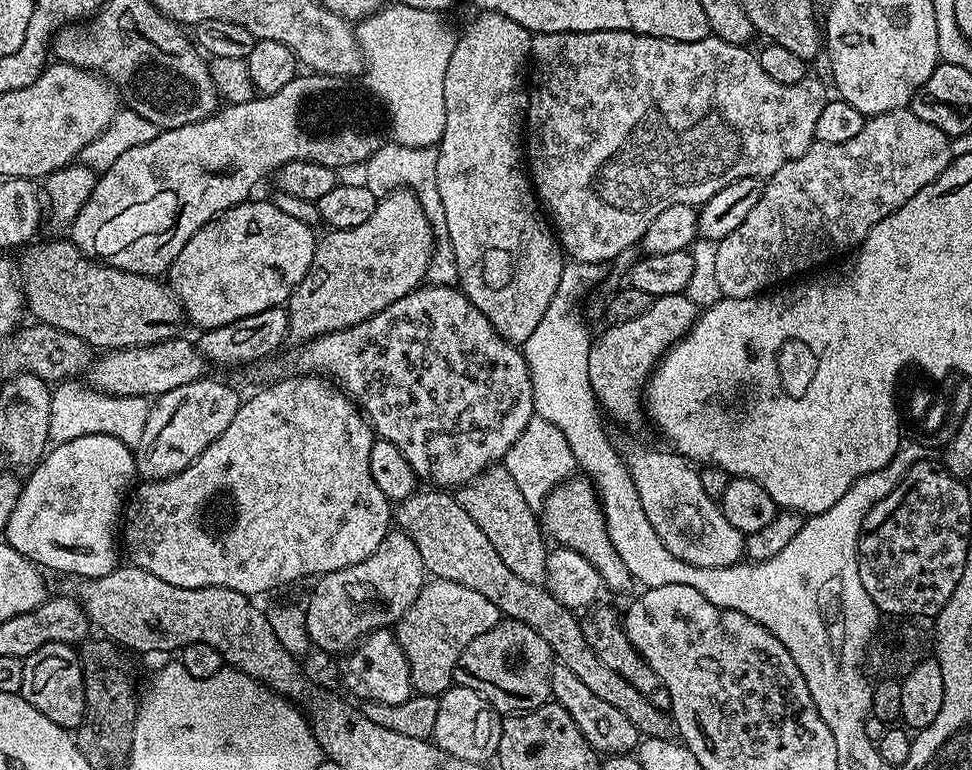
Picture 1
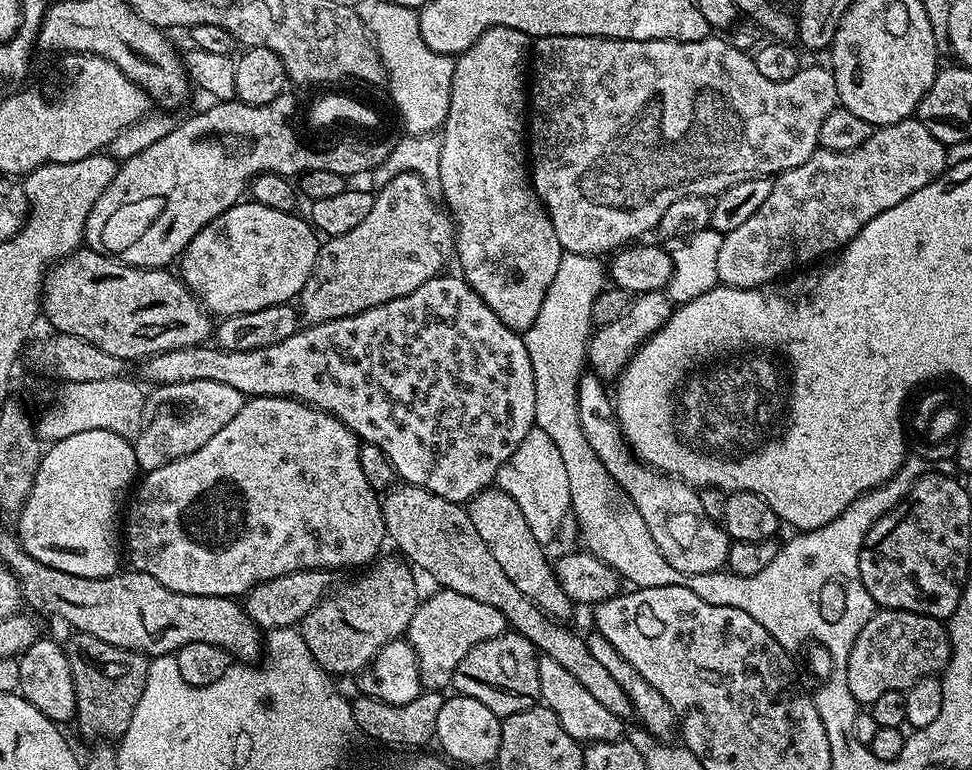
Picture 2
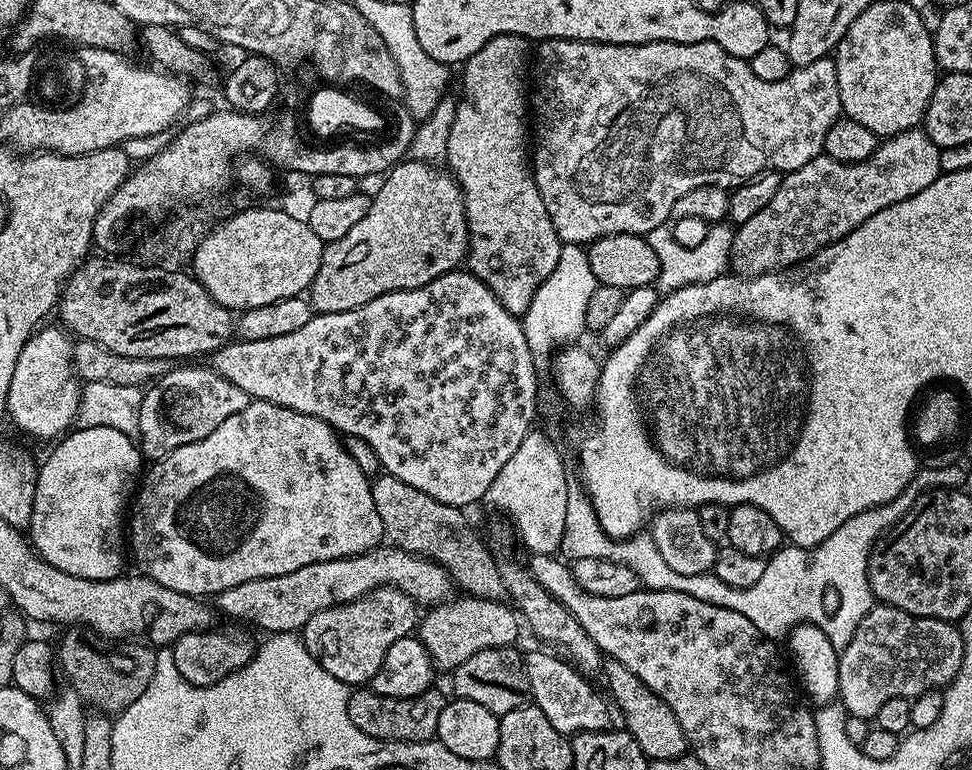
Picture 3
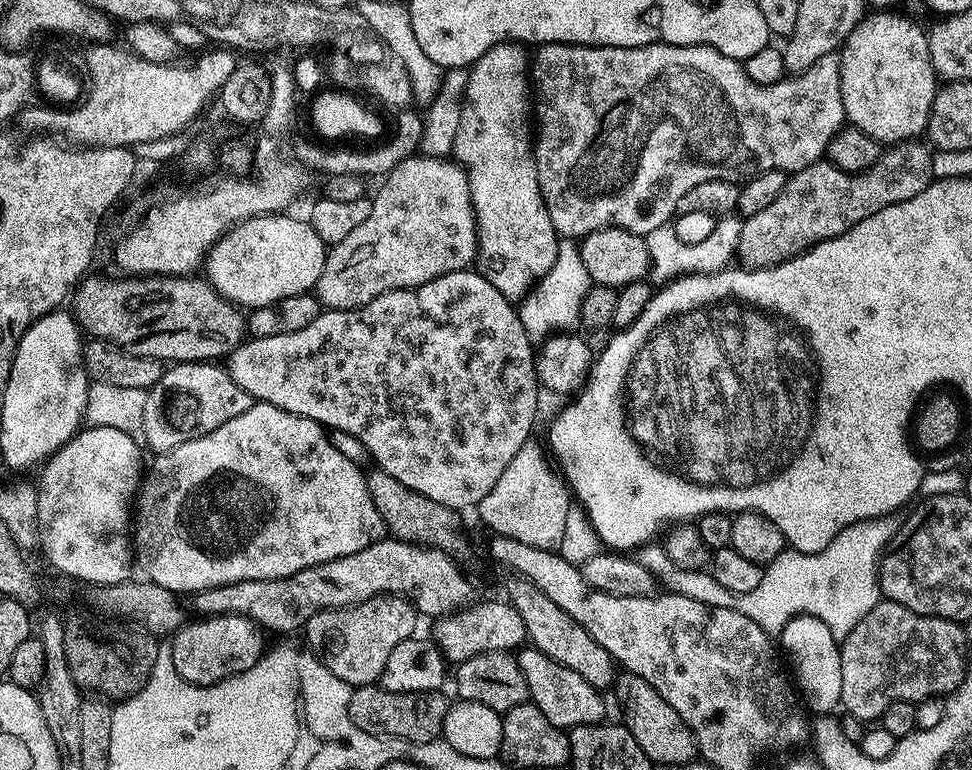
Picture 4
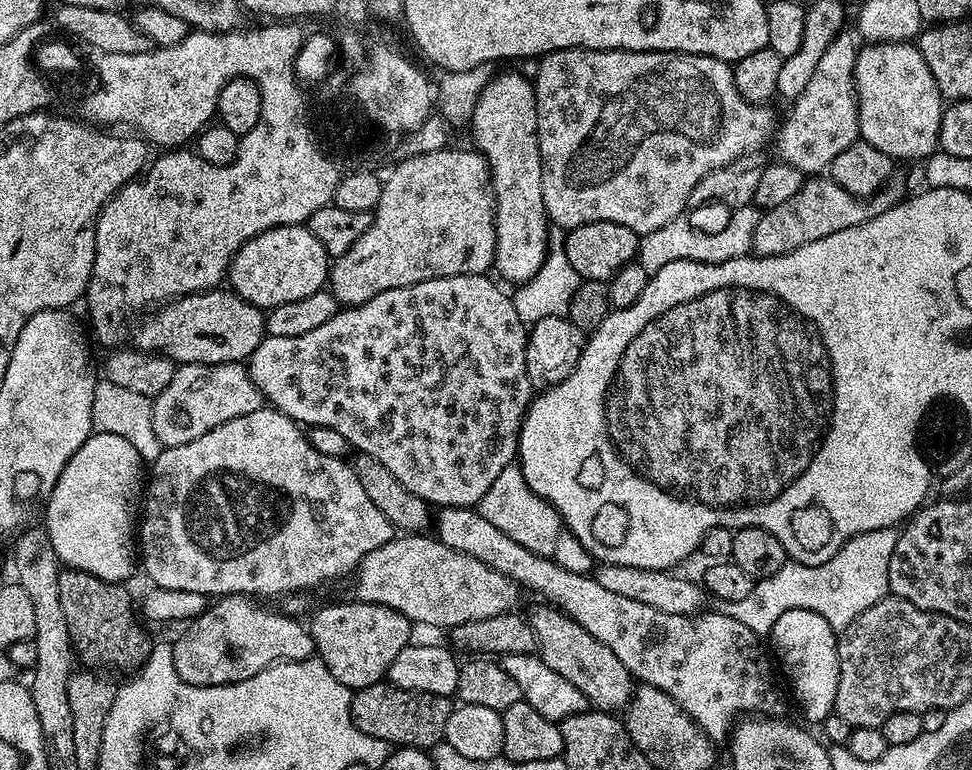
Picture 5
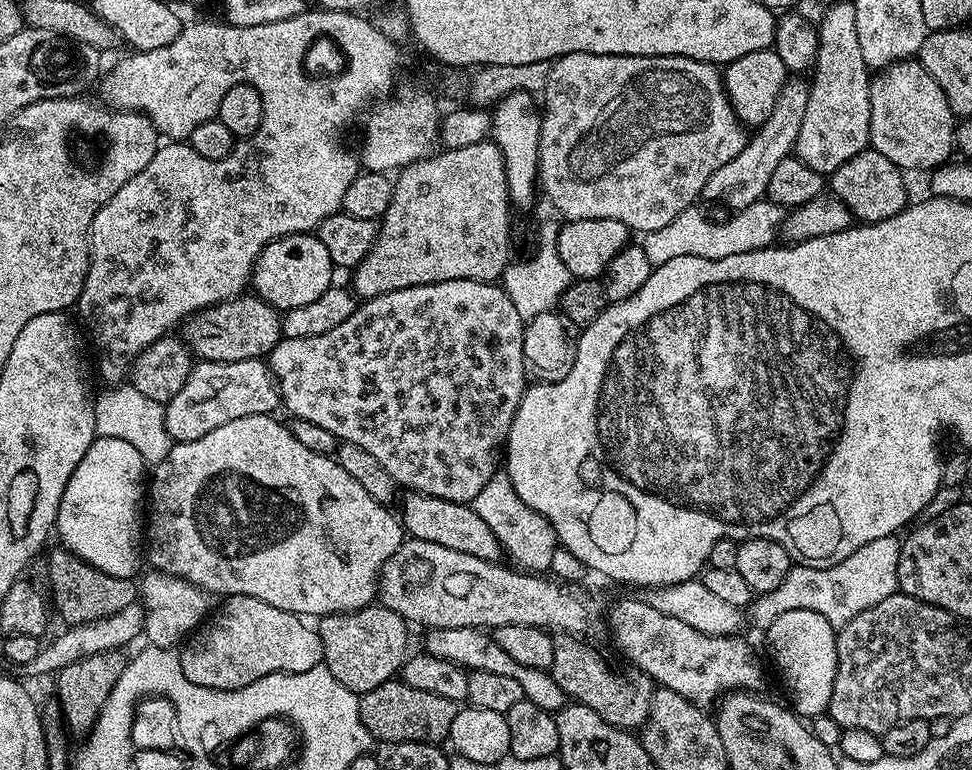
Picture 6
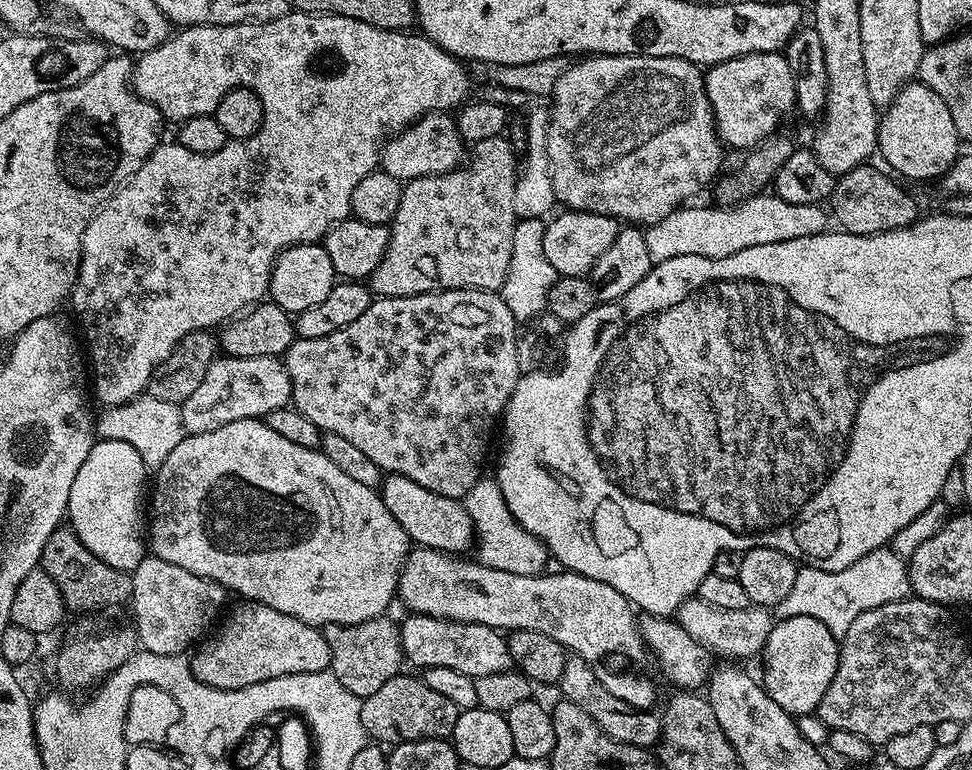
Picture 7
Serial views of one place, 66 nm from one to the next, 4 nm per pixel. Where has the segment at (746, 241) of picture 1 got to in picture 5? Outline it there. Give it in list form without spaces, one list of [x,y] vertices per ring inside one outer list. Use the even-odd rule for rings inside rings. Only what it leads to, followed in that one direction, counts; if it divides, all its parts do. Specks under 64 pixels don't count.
[[[813,175],[805,179],[801,189],[792,198],[761,215],[758,226],[754,230],[752,252],[757,256],[790,254],[810,242],[818,242],[818,238],[826,238],[830,234],[838,234],[838,230],[858,226],[871,216],[882,214],[905,199],[906,191],[904,192],[902,185],[896,183],[885,184],[871,198],[861,198],[835,184],[827,175]]]

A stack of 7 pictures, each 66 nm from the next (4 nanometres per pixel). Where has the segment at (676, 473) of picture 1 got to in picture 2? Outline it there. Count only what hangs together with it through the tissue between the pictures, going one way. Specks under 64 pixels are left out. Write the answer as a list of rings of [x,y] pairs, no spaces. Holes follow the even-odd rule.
[[[595,374],[580,377],[578,394],[578,414],[582,430],[606,470],[616,479],[620,488],[634,502],[650,530],[650,538],[662,550],[662,558],[682,574],[710,574],[721,571],[728,563],[730,537],[717,521],[706,514],[697,489],[685,480],[669,476],[666,472],[645,464],[637,458],[624,435],[620,433],[620,423],[614,415],[614,400],[604,389],[605,381]]]

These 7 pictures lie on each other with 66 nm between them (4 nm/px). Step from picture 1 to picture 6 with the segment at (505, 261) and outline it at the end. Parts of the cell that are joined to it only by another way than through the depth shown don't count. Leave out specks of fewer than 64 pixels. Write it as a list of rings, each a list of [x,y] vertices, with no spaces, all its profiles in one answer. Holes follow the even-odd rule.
[[[514,92],[503,96],[491,109],[492,143],[502,150],[506,162],[508,199],[513,209],[528,208],[538,196],[538,177],[540,174],[540,122],[542,108],[537,97],[531,92]]]

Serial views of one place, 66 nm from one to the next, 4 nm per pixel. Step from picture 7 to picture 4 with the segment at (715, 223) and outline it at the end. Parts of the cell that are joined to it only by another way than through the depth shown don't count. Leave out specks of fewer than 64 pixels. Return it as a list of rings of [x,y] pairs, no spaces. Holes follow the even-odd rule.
[[[724,214],[720,220],[701,240],[683,240],[672,229],[671,223],[658,226],[658,230],[650,230],[644,237],[646,250],[648,251],[648,275],[647,279],[653,285],[663,286],[669,280],[681,275],[694,272],[718,272],[722,268],[729,267],[736,256],[736,247],[742,234],[742,220],[736,214]]]

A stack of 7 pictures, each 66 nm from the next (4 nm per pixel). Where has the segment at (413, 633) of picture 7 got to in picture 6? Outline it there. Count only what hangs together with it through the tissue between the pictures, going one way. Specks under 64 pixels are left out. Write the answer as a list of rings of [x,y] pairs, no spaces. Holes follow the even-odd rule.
[[[430,628],[423,633],[423,651],[434,658],[442,658],[446,662],[454,662],[460,668],[473,672],[489,672],[490,674],[506,674],[506,678],[514,678],[518,686],[522,686],[524,699],[534,702],[534,706],[542,706],[542,710],[557,713],[566,703],[564,692],[554,682],[551,671],[543,668],[522,666],[498,646],[498,642],[487,631],[478,628]]]

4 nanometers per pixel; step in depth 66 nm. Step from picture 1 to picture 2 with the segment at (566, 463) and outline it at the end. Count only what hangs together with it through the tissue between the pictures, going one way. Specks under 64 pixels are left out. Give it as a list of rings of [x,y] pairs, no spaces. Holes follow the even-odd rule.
[[[533,426],[526,438],[518,442],[518,450],[514,450],[510,459],[500,467],[495,483],[506,494],[510,494],[514,502],[518,502],[518,510],[522,510],[537,542],[545,546],[551,545],[550,542],[559,534],[564,519],[569,519],[572,499],[566,478],[566,465],[550,434]]]

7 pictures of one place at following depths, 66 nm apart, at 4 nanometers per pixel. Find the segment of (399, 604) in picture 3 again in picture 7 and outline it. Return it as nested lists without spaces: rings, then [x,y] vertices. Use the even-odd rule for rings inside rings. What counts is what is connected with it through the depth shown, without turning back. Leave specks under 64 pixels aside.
[[[383,615],[357,624],[330,624],[323,629],[330,646],[330,671],[357,698],[374,694],[374,690],[379,690],[387,680],[401,675],[400,664],[403,665],[405,659],[400,641],[400,625],[395,619],[388,619],[387,615]]]

